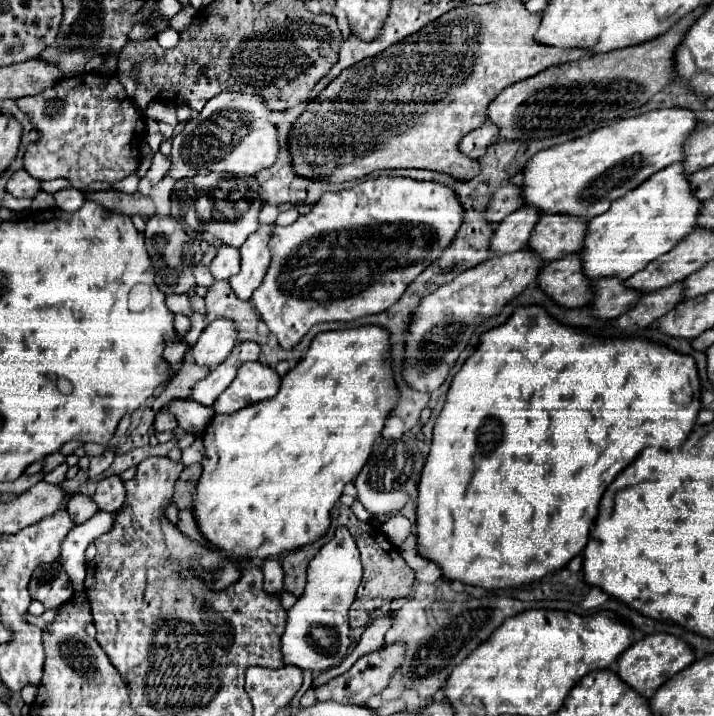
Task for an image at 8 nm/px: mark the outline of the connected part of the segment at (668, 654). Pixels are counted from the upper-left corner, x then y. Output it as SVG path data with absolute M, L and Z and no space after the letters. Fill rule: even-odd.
M658 632L658 634L642 638L640 642L632 644L624 654L620 654L620 658L616 660L616 674L624 684L634 688L640 696L650 698L662 686L662 682L666 682L668 678L672 678L674 674L678 674L680 670L690 666L694 662L694 658L696 656L686 642L682 642L680 638L674 638L670 634Z

